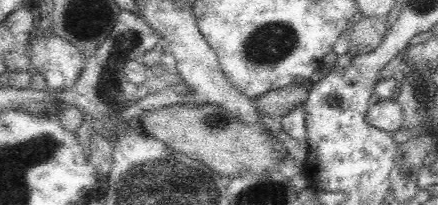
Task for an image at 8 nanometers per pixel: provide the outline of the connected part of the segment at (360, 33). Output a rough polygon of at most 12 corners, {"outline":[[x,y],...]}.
{"outline":[[358,16],[348,30],[358,54],[376,49],[388,33],[387,17]]}

